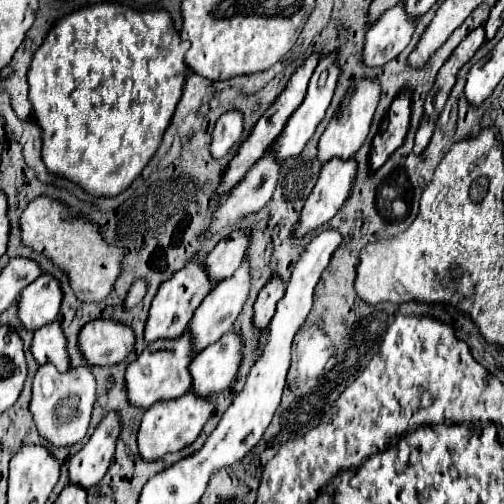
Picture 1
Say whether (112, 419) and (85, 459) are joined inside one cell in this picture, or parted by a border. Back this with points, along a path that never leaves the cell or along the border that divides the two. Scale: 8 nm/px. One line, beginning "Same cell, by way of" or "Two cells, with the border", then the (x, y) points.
Same cell, by way of (100, 439)

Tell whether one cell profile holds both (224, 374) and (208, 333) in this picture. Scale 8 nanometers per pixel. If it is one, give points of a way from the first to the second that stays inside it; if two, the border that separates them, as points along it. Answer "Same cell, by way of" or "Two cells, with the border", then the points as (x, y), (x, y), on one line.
Two cells, with the border (193, 355), (198, 355), (209, 345), (218, 342), (224, 334), (232, 331)

